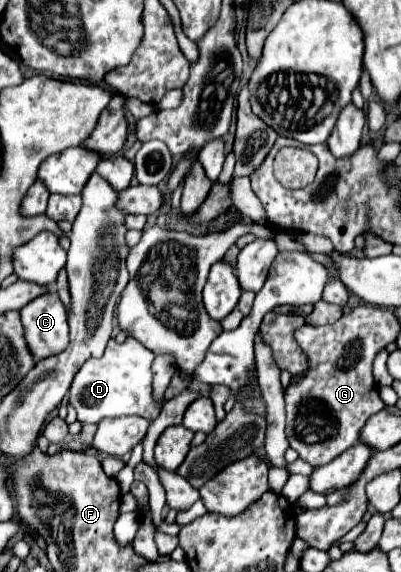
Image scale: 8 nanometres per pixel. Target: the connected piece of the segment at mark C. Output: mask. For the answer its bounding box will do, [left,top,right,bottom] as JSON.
[20,291,68,361]

